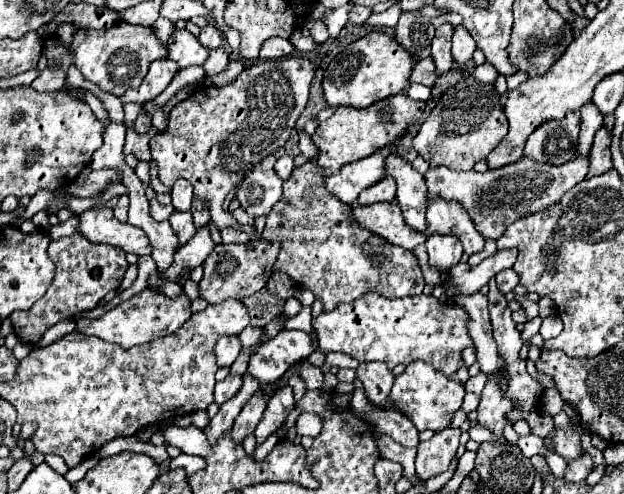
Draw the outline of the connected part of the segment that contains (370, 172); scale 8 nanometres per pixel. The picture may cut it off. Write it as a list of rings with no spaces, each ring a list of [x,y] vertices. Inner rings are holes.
[[[387,146],[381,152],[367,156],[363,160],[345,164],[337,174],[325,176],[325,188],[329,194],[337,196],[345,204],[357,202],[357,196],[361,190],[369,188],[373,182],[381,180],[385,176],[385,156],[395,148]]]

